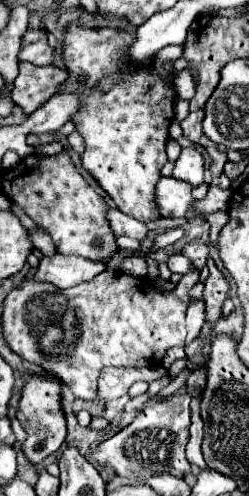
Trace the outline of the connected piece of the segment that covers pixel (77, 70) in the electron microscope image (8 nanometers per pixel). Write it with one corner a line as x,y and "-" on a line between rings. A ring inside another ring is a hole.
71,23
63,31
63,61
69,71
69,79
59,87
55,95
61,93
79,93
81,105
77,113
71,117
75,131
85,139
85,151
81,153
81,165
89,171
89,175
101,185
101,189
115,201
117,209
125,215
137,219
137,221
153,221
159,219
157,213
153,213
153,185
157,185
157,179
161,177
161,167
167,163
165,155
165,143
169,139
169,125
173,121
173,105
175,105
175,87
155,71
157,59
151,57
147,65
135,65
129,59
129,45
135,41
135,33
129,33
125,29
87,29
77,23
-
81,73
87,73
89,79
85,85
77,83
77,77
-
101,81
113,81
113,87
97,95
93,89
101,85

